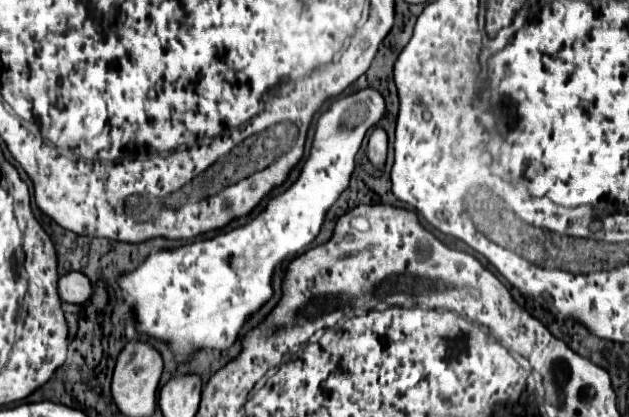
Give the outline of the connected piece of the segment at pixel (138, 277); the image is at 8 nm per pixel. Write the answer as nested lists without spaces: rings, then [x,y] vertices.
[[[365,88],[359,90],[357,94],[349,94],[335,100],[331,108],[321,114],[317,122],[313,148],[297,182],[287,192],[271,198],[267,208],[257,218],[253,218],[251,224],[239,226],[237,230],[227,234],[225,232],[217,234],[213,240],[199,240],[193,244],[179,246],[177,250],[157,250],[137,270],[121,276],[119,286],[123,288],[125,298],[129,298],[133,310],[137,312],[137,320],[139,320],[137,328],[145,334],[167,340],[179,362],[191,358],[193,352],[199,348],[211,348],[211,350],[229,348],[235,342],[245,318],[251,312],[255,312],[257,306],[263,306],[273,296],[271,276],[275,266],[281,264],[287,256],[301,252],[319,234],[327,210],[333,206],[339,194],[349,186],[355,168],[355,154],[367,130],[373,128],[383,116],[385,116],[385,100],[381,92],[375,88]]]

